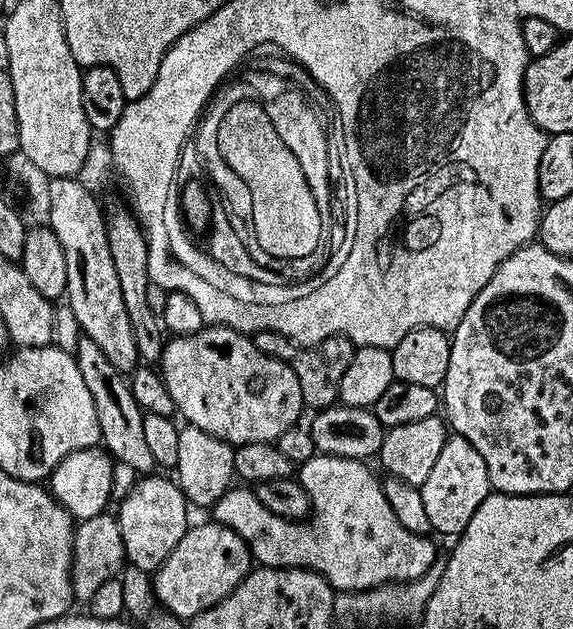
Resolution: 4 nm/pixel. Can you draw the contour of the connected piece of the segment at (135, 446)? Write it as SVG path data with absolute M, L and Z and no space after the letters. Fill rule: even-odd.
M81 336L74 357L78 364L78 372L82 372L82 381L86 383L86 389L90 391L90 396L94 396L94 412L98 412L98 428L103 449L119 465L121 462L122 465L137 470L137 475L151 475L157 469L157 464L142 433L145 413L138 408L130 392L128 378L118 368L114 368L110 360L106 360L102 348L98 348L98 344L94 344L94 340L89 338Z

